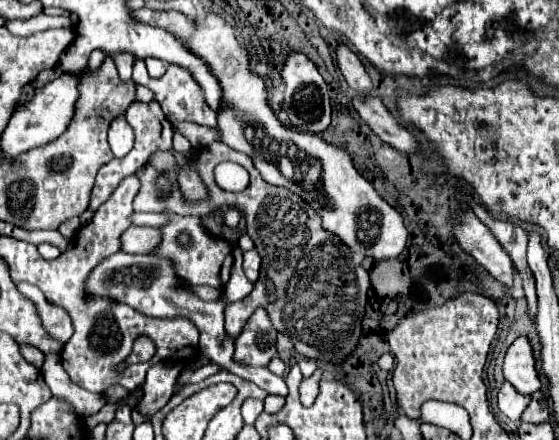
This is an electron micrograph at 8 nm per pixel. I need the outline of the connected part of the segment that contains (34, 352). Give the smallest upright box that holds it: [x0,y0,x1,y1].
[21,345,45,369]

